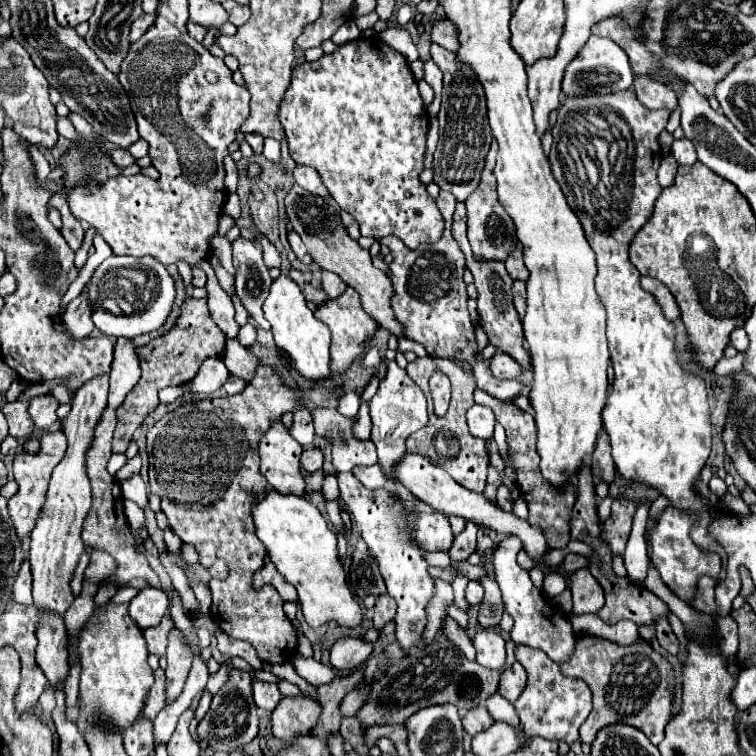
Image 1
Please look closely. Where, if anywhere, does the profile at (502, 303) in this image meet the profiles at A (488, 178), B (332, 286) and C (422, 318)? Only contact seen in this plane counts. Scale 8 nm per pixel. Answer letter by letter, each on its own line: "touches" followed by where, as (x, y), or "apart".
A: touches (469, 241)
B: apart
C: touches (454, 236)

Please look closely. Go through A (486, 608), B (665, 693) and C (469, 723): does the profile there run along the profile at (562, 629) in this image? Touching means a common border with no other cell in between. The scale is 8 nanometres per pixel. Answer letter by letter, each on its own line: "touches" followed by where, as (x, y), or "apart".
A: touches (500, 593)
B: touches (573, 651)
C: apart

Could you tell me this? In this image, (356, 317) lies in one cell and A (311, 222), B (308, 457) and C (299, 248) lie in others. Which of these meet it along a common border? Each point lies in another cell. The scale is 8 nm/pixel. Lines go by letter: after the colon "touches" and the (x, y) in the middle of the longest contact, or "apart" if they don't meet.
A: touches (361, 304)
B: apart
C: apart

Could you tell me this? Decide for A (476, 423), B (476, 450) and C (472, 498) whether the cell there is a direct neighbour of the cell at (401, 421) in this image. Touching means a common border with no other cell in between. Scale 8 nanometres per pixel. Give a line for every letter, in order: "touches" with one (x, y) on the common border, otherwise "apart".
A: apart
B: touches (427, 406)
C: touches (396, 464)

